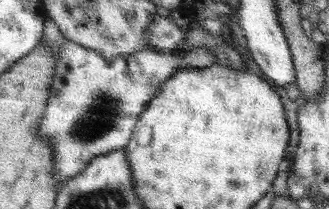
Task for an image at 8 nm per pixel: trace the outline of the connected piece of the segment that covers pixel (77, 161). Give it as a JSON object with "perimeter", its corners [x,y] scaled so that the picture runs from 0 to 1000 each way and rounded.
{"perimeter":[[[152,77],[134,105],[128,201],[152,244],[164,234],[176,278],[143,541],[122,584],[112,646],[116,665],[134,656],[158,703],[179,904],[255,818],[289,751],[389,694],[426,541],[517,359],[565,321],[632,321],[657,282],[626,225],[596,225],[565,249],[556,278],[529,244],[486,249],[444,225],[325,287],[304,249],[198,177]]]}

